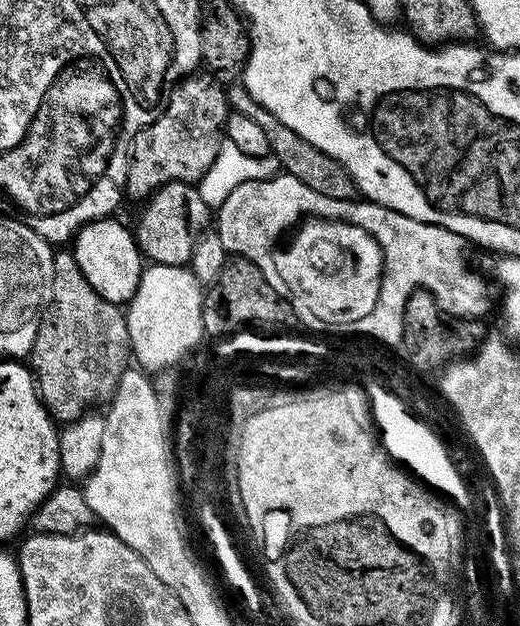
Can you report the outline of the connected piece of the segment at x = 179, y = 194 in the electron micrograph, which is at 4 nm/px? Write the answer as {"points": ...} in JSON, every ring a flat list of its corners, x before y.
{"points":[[172,181,154,191,144,202,137,217,137,247,146,262,155,265,188,266,193,259,193,249,202,231,211,225,211,207,203,203,197,185,188,181]]}

